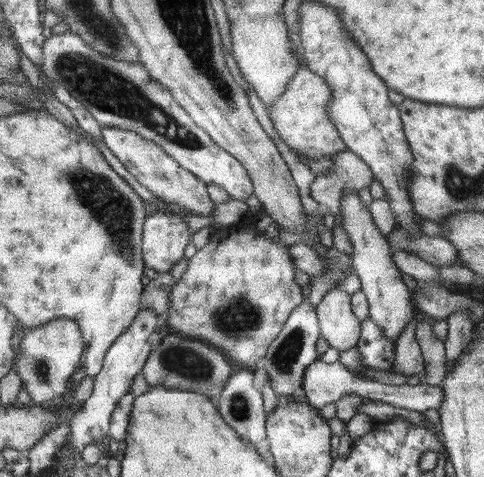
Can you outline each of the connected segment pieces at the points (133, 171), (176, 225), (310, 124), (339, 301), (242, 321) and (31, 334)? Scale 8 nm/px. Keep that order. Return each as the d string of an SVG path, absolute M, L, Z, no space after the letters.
M102 127L104 141L111 154L136 179L144 184L154 195L165 204L180 204L195 216L212 216L213 202L205 192L205 183L193 176L189 169L183 168L175 158L154 140L146 139L138 132L117 127Z
M157 213L144 226L144 261L157 272L169 272L185 256L189 226L182 217Z
M299 66L293 78L288 80L283 94L270 104L270 108L265 108L277 136L299 159L319 160L347 149L333 123L330 123L329 101L330 90L327 83L307 67Z
M339 287L329 289L315 306L321 338L343 351L356 346L360 322L350 309L350 296Z
M253 222L235 228L214 228L208 242L188 258L188 266L181 280L171 291L171 304L167 324L174 332L207 343L227 354L240 367L254 368L265 354L268 344L281 330L295 305L303 301L301 287L293 281L294 262L280 240L265 238L257 232Z
M60 317L39 327L25 329L21 339L19 356L14 360L14 368L29 392L32 402L43 405L67 392L67 382L81 367L85 360L87 344L81 325L73 319Z

